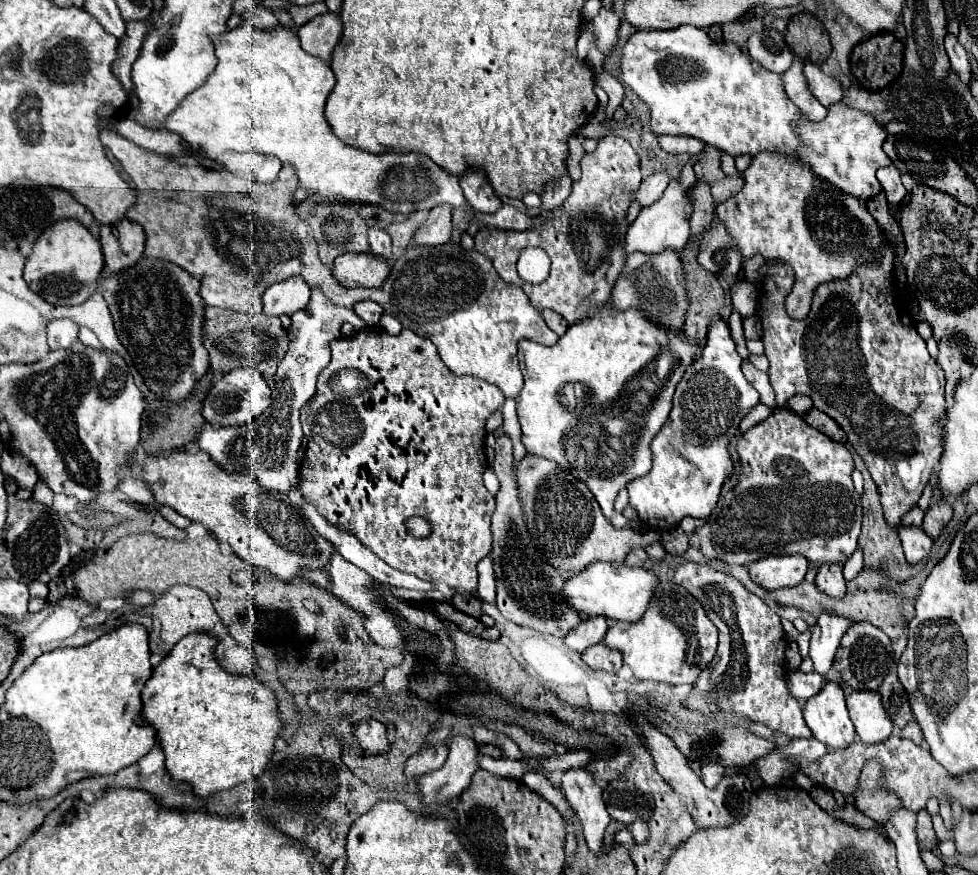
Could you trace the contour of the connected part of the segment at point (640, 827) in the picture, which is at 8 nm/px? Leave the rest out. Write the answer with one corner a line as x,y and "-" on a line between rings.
635,820
635,822
629,826
629,830
633,832
633,838
635,838
637,844
645,844
645,842
647,842
647,838
649,838
649,826
647,826
647,822

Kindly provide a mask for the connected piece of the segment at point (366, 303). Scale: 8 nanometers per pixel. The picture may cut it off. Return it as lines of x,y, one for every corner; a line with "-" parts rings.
361,300
361,302
355,304
355,314
359,318
363,318
369,326
373,326
373,324
379,324
383,308
377,302
373,302
373,300

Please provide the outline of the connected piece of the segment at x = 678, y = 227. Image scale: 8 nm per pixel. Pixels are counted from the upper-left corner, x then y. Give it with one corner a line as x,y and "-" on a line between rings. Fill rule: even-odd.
671,180
663,196
657,202
653,202
649,208
643,208
635,218
635,222
629,226
629,232
625,238
627,254
635,250
645,254
657,254
667,248
681,252
681,248
687,244
691,236
691,228
689,228
691,212
693,212
693,204
691,204
691,198
687,196
687,190
677,180

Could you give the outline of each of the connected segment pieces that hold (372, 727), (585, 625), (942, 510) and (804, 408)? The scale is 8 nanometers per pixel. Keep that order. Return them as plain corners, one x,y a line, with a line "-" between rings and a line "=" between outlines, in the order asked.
367,718
357,724
355,738
365,752
385,752
389,748
387,726
375,718
=
605,616
585,618
577,628
573,628
565,636
565,644
583,654
589,646
601,642
601,636
605,636
607,628
609,628
609,620
605,620
=
941,498
939,502
931,504
931,506
927,508
927,512
925,512
925,518
923,518
923,528
925,528
925,532
927,532
929,536
937,538
939,532
941,532
941,528
951,520
951,514
953,514
953,510
951,510
951,506
949,506
947,500
=
797,394
797,396
791,396
787,408
789,408
791,412
795,412
797,416
805,416
803,412
809,412
809,410
813,408
813,402
811,402
809,396
805,396
805,394

